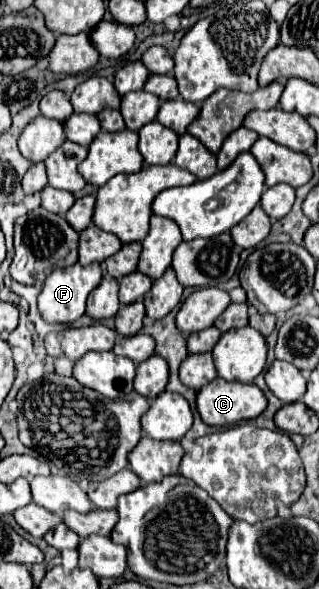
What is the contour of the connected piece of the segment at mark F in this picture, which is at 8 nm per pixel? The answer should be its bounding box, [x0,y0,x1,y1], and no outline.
[39,263,101,323]

